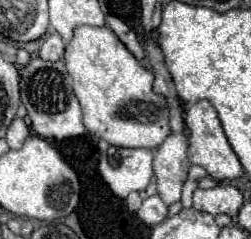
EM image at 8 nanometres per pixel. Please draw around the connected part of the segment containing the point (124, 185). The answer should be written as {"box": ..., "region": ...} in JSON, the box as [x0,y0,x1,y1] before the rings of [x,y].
{"box":[99,146,153,198],"region":[[[109,146],[109,150],[99,158],[99,174],[111,188],[111,192],[119,198],[127,198],[131,192],[145,190],[153,178],[153,152],[149,148],[117,148]]]}

